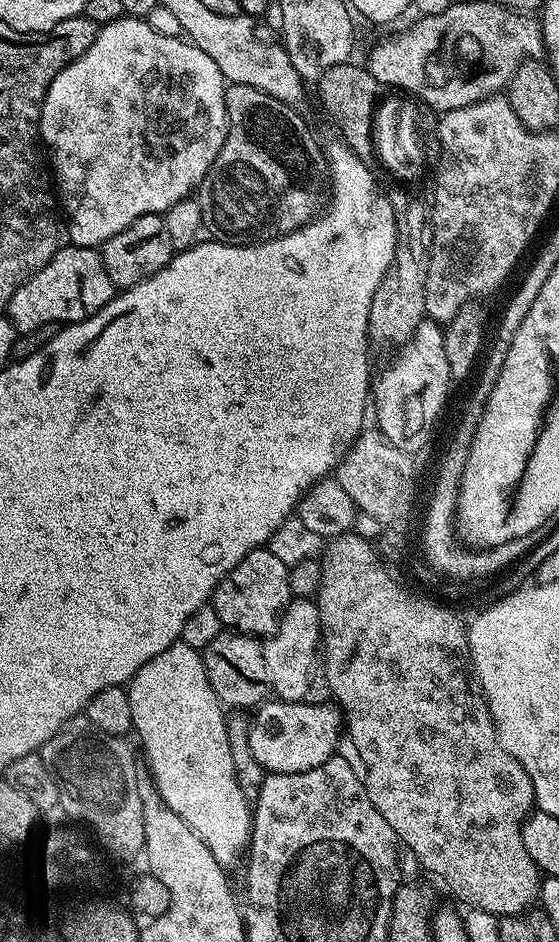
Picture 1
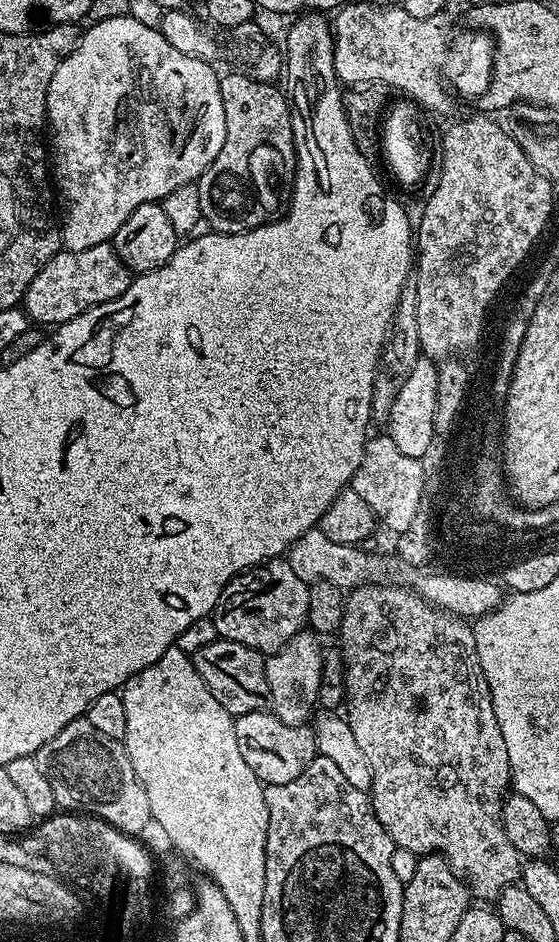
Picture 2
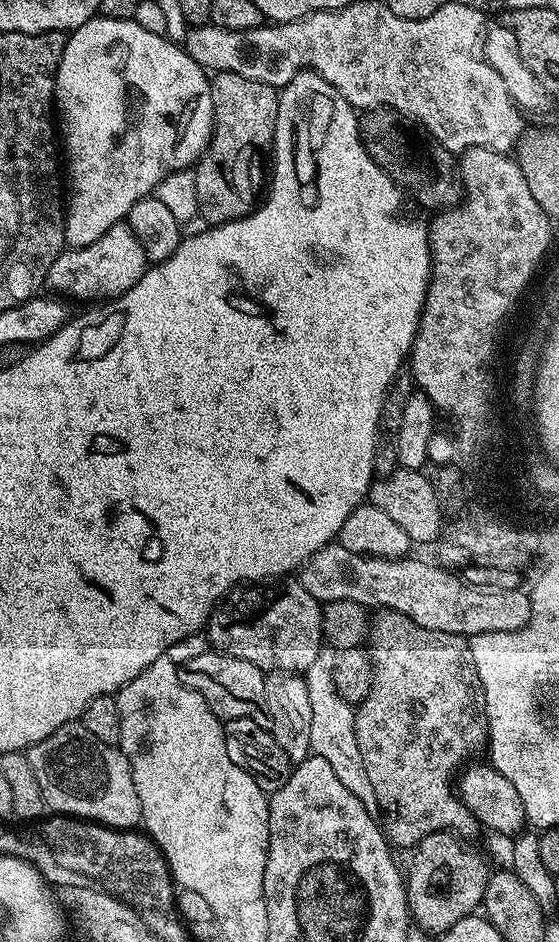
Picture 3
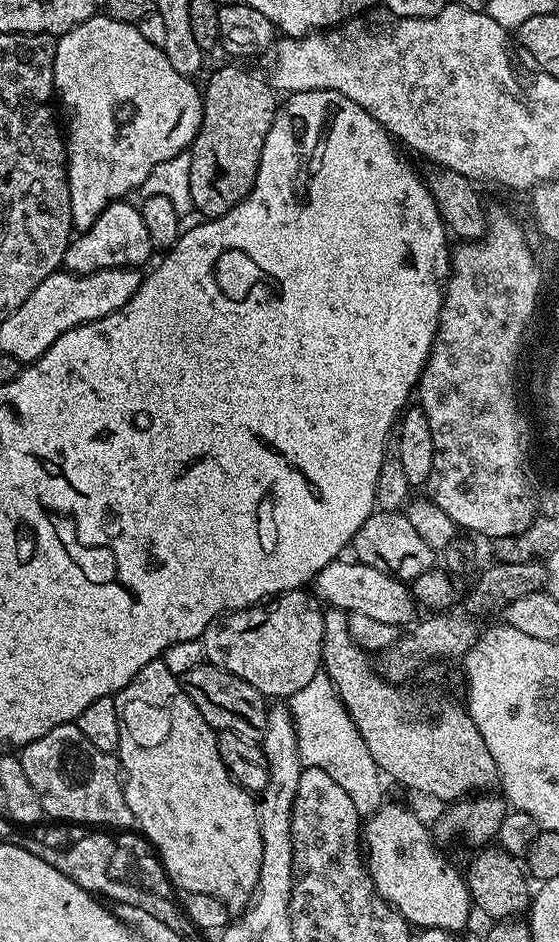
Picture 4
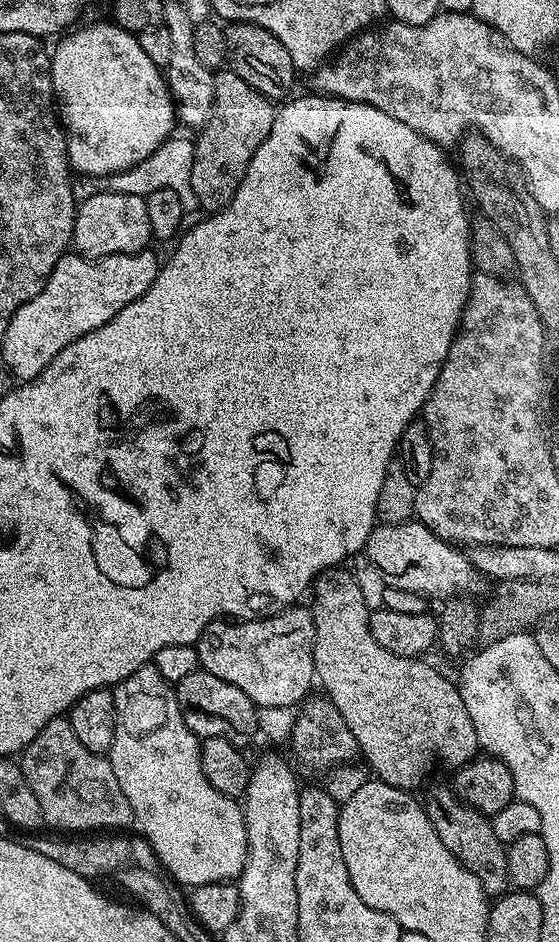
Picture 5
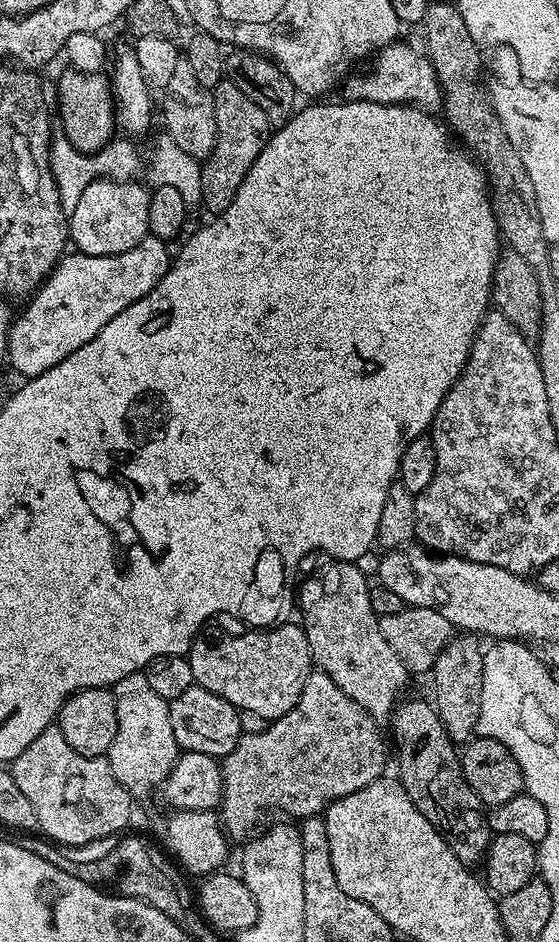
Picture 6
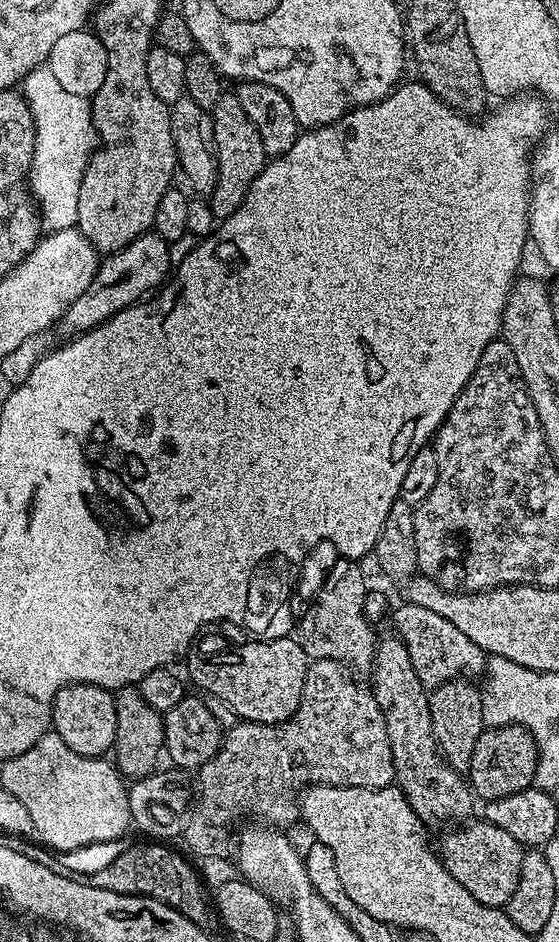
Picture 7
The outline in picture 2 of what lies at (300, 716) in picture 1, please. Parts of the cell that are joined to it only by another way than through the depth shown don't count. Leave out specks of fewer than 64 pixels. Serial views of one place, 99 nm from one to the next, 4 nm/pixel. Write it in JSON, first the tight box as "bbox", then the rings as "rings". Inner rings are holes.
{"bbox":[235,710,317,785],"rings":[[[271,710],[251,712],[235,717],[238,751],[250,770],[265,785],[290,782],[306,770],[306,766],[317,756],[316,740],[313,729],[298,724],[282,722]]]}

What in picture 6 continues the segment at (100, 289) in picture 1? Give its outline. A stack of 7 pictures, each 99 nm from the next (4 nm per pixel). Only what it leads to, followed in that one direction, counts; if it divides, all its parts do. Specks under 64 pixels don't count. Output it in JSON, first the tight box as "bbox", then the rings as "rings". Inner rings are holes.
{"bbox":[68,178,149,256],"rings":[[[105,178],[86,186],[78,206],[68,217],[68,235],[75,251],[88,256],[113,256],[138,247],[149,235],[149,222],[149,189],[144,189],[140,182]]]}

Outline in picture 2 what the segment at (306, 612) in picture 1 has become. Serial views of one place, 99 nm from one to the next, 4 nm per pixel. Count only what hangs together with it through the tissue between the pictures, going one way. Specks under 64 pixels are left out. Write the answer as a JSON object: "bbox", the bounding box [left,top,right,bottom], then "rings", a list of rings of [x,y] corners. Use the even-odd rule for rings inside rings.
{"bbox":[265,630,326,725],"rings":[[[311,630],[299,632],[294,634],[294,638],[290,638],[290,642],[286,642],[286,646],[282,646],[265,659],[266,682],[270,682],[272,699],[271,711],[287,724],[303,725],[317,707],[320,679],[323,678],[326,659],[320,653],[320,644],[316,640],[319,640],[317,633]]]}

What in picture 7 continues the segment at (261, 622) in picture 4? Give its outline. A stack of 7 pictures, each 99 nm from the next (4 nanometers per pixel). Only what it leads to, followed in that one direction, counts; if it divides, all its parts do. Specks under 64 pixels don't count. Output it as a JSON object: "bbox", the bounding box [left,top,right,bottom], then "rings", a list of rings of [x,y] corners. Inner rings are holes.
{"bbox":[188,635,310,724],"rings":[[[201,635],[189,648],[188,672],[201,693],[226,702],[241,721],[254,724],[280,724],[290,719],[302,698],[306,670],[310,663],[299,639],[291,635],[277,640],[253,639],[253,644],[215,648],[208,636]],[[204,691],[204,692],[203,692]]]}

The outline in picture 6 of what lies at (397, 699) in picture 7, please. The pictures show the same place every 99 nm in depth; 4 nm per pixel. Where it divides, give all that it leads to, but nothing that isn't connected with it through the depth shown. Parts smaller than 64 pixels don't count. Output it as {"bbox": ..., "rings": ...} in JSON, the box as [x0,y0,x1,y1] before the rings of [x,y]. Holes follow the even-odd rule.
{"bbox":[390,699,494,865],"rings":[[[401,699],[390,717],[390,723],[392,723],[392,732],[396,735],[396,748],[400,751],[398,779],[400,785],[406,790],[406,794],[410,794],[410,802],[414,802],[414,806],[418,806],[418,810],[422,810],[422,818],[426,818],[426,822],[430,822],[430,826],[434,826],[444,835],[444,840],[450,846],[450,850],[454,850],[454,854],[463,864],[479,865],[488,855],[488,847],[492,844],[494,833],[488,824],[486,805],[464,781],[460,765],[460,752],[457,745],[453,744],[452,739],[448,737],[448,732],[435,707],[429,701],[427,704],[424,700]]]}

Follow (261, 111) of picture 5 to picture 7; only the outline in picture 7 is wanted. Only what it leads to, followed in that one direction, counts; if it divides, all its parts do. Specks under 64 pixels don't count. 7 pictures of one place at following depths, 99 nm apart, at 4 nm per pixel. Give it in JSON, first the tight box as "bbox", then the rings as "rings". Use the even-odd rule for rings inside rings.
{"bbox":[206,94,266,221],"rings":[[[222,94],[210,111],[216,139],[216,185],[212,195],[207,197],[206,204],[216,215],[215,219],[221,221],[230,218],[230,214],[234,214],[238,206],[242,206],[254,178],[258,178],[258,174],[264,169],[266,157],[262,138],[258,138],[254,122],[246,118],[246,110],[242,110],[236,95]]]}

